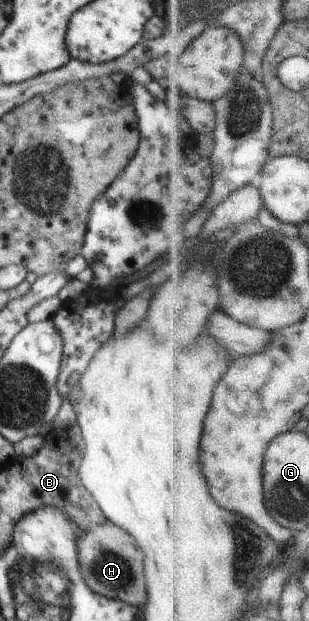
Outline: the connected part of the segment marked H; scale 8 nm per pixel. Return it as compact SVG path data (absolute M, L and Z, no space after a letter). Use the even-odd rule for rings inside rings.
M112 523L83 530L78 539L78 563L84 577L84 583L108 599L118 599L132 605L144 603L144 569L142 569L142 551L136 547L132 535Z

